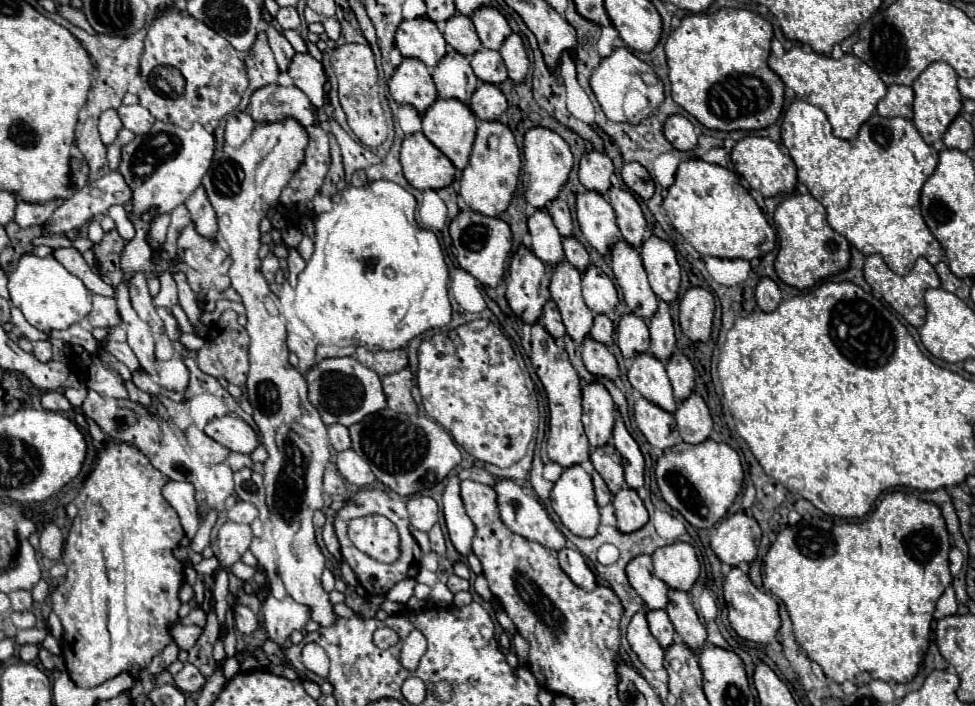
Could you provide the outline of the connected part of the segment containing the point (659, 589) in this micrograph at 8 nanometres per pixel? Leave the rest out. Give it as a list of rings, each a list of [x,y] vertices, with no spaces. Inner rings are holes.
[[[638,556],[634,558],[626,568],[628,580],[632,588],[640,594],[640,598],[646,602],[648,610],[662,610],[668,602],[668,586],[654,576],[654,566],[650,556]]]

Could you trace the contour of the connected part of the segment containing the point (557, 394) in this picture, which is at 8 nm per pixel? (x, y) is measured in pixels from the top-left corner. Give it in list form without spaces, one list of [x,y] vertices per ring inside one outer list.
[[[534,324],[532,326],[532,366],[536,368],[536,374],[546,390],[548,396],[548,408],[550,408],[550,426],[548,426],[548,442],[546,452],[548,458],[562,468],[570,468],[574,464],[584,464],[590,458],[590,444],[582,426],[582,388],[580,378],[574,370],[574,366],[568,360],[566,350],[558,348],[554,338],[546,332],[544,326]]]

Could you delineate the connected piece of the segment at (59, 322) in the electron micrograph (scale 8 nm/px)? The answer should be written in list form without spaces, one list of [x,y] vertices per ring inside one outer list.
[[[34,254],[22,256],[16,270],[8,276],[8,290],[12,306],[16,306],[24,314],[24,318],[42,332],[66,330],[80,318],[88,316],[92,310],[92,302],[84,282],[78,276],[70,274],[52,256],[46,258],[38,258]]]

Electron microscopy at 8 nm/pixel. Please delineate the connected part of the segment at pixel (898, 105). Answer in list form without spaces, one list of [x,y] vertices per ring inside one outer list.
[[[888,86],[888,94],[878,102],[876,112],[880,116],[902,116],[902,118],[912,118],[912,100],[914,92],[910,86]]]

